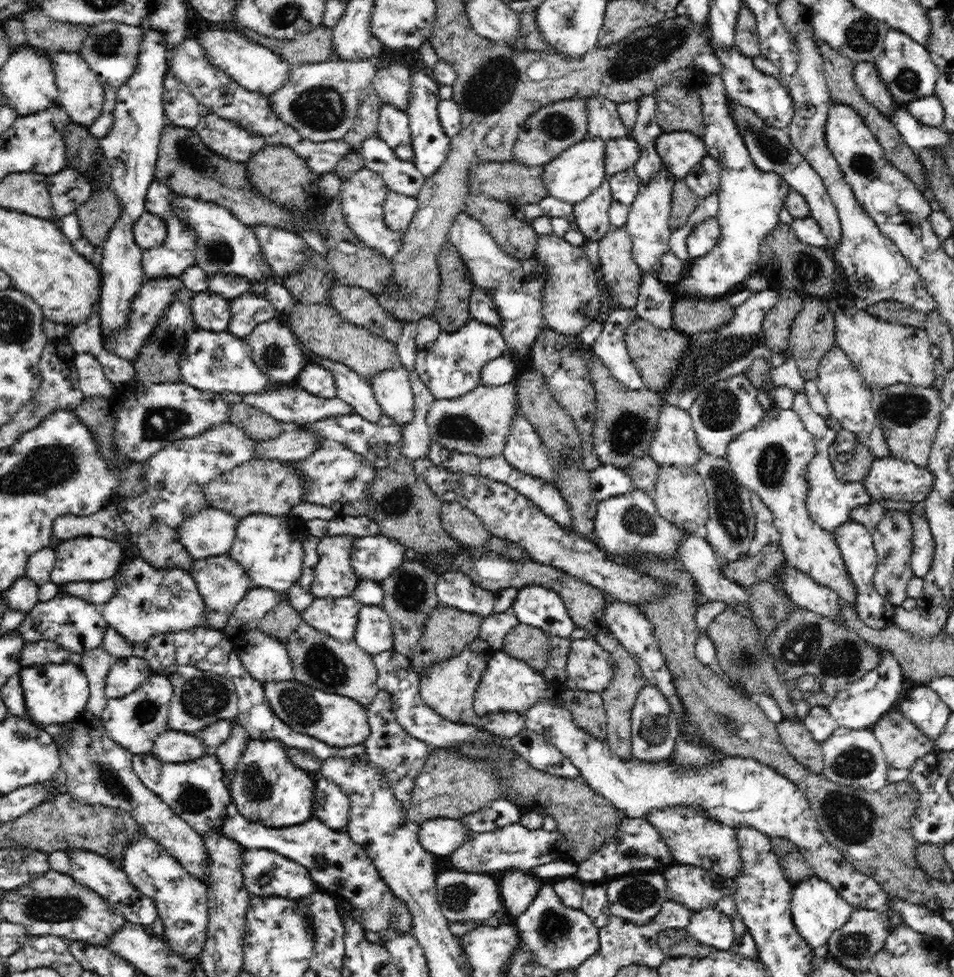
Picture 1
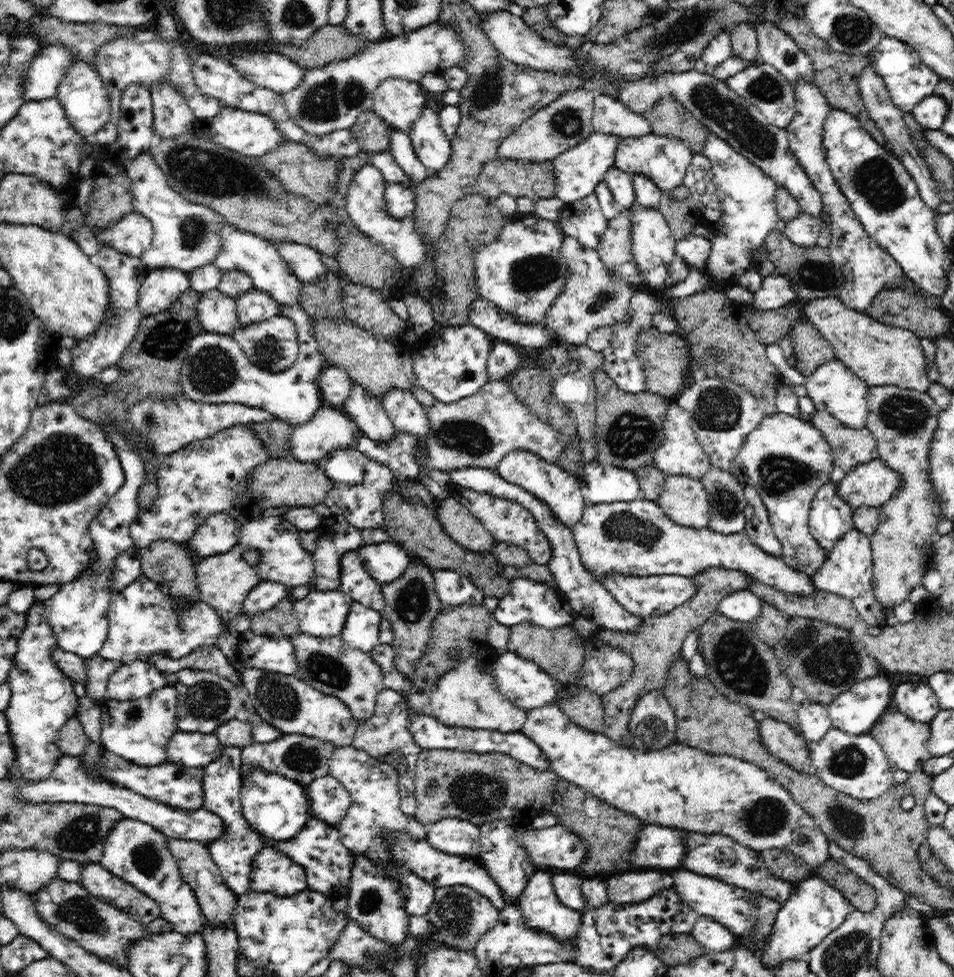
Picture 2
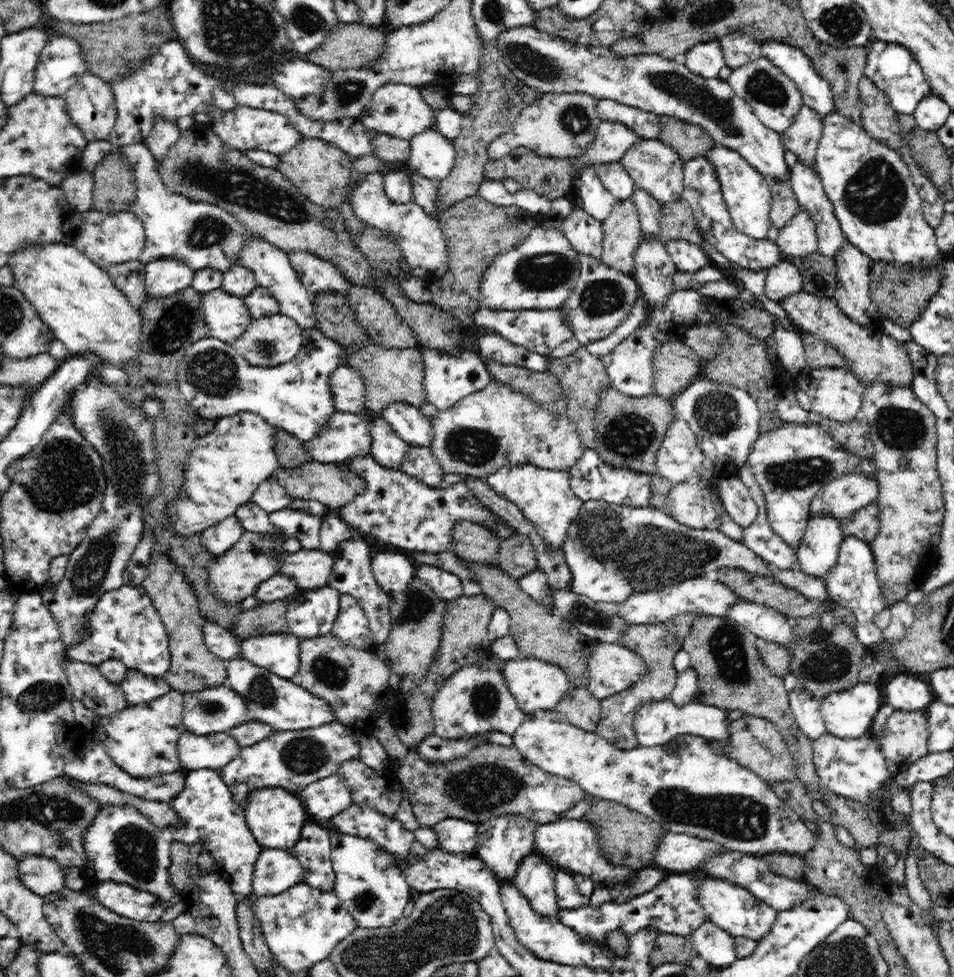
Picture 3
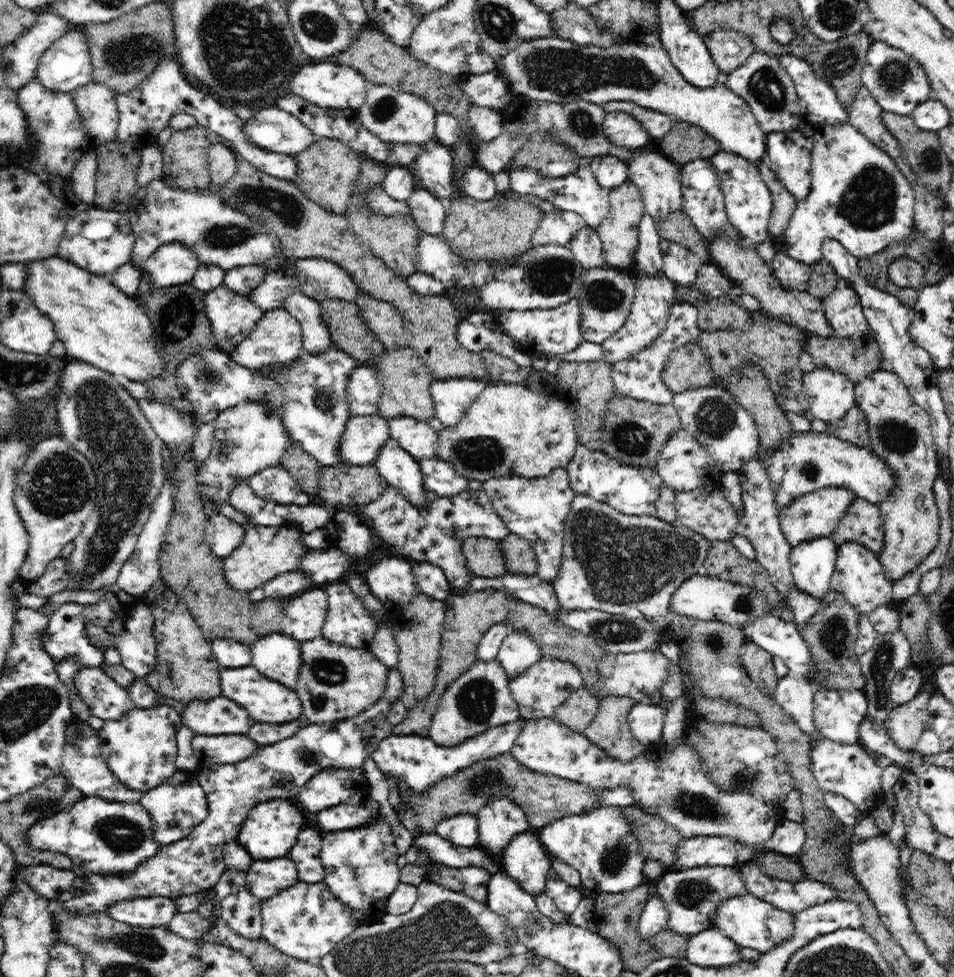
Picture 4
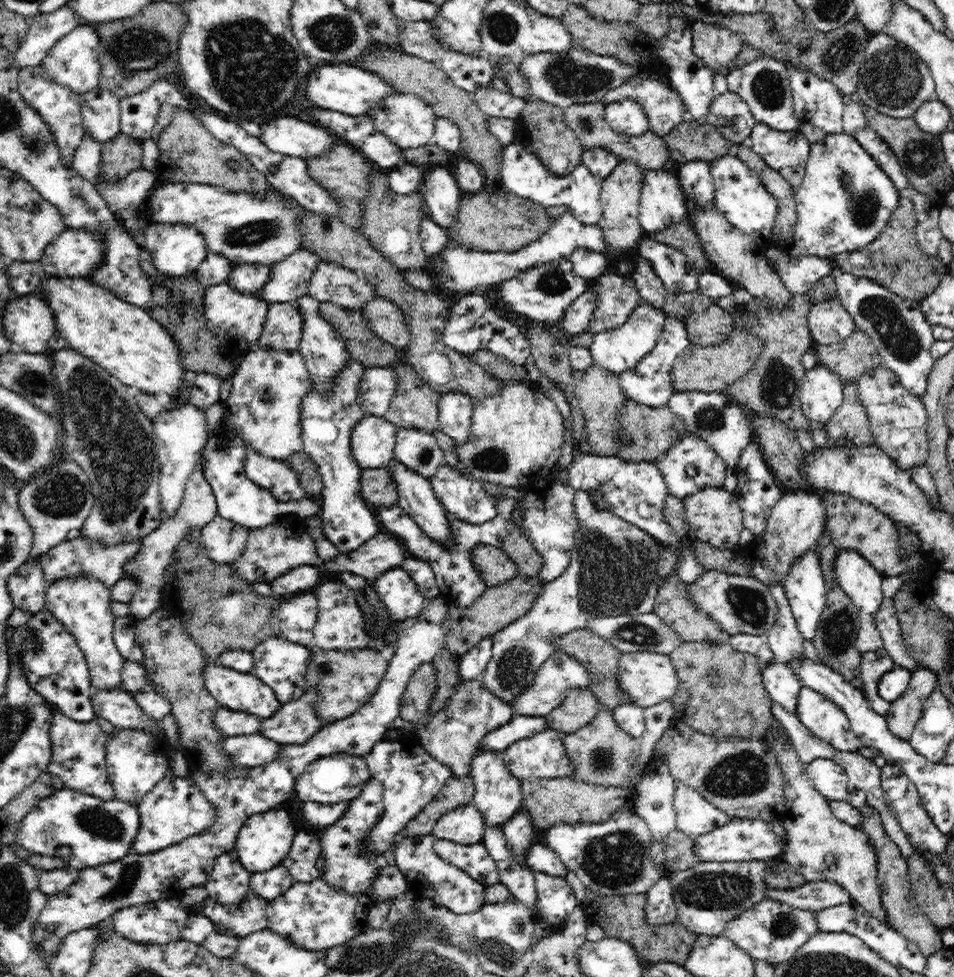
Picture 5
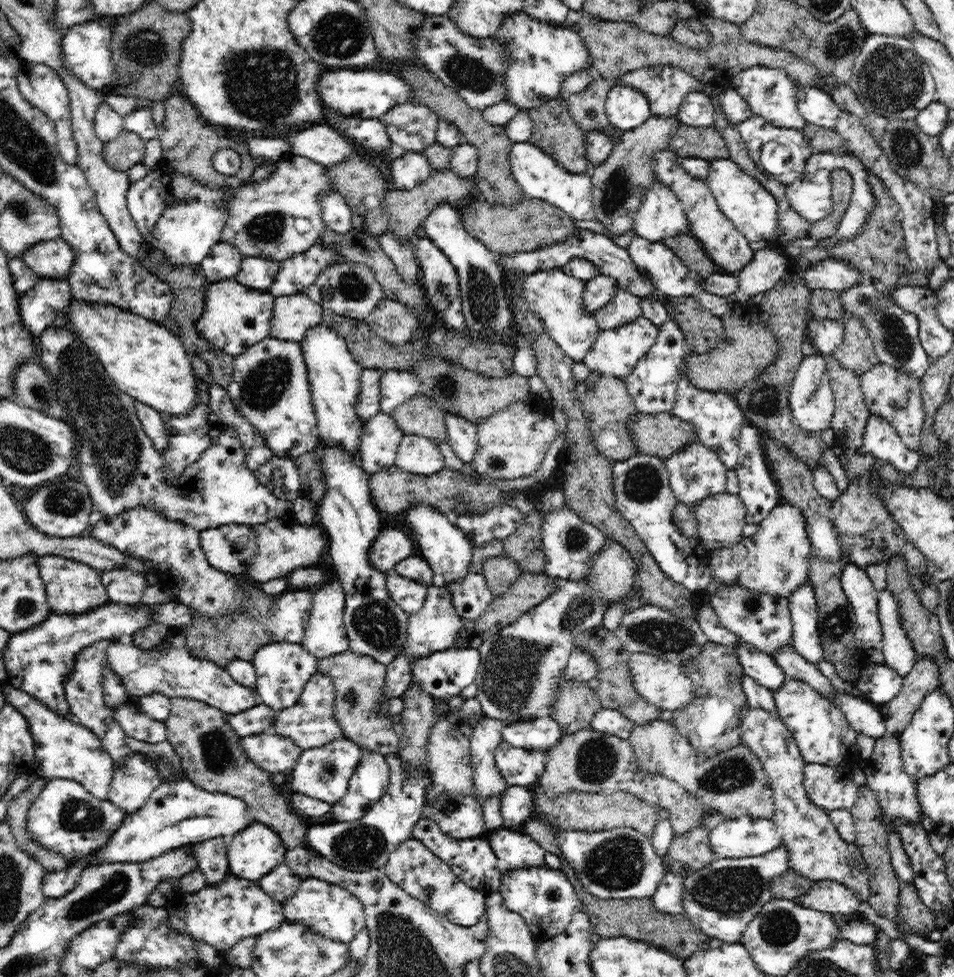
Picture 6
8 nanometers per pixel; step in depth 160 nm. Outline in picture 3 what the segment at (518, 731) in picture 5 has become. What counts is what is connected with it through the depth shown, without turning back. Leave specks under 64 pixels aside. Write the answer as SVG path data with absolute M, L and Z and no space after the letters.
M430 734L414 747L426 762L448 762L484 744L484 735L473 735L469 739L444 739Z

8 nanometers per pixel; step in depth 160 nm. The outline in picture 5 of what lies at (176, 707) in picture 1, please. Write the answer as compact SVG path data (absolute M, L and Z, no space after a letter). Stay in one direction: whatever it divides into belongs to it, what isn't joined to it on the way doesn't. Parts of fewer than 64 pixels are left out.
M221 707L214 714L214 727L224 736L240 736L258 733L263 720L247 712Z

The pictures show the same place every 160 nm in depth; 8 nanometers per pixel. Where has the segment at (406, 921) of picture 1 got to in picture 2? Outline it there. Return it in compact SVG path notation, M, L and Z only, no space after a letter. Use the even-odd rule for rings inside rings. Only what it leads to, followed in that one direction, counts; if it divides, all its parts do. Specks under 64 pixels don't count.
M63 755L60 762L46 780L38 782L26 782L19 785L20 801L26 803L39 802L69 802L80 804L95 804L106 808L115 808L126 818L141 820L146 824L151 824L156 830L159 830L167 838L179 840L192 840L204 844L210 844L210 841L218 840L223 834L223 820L217 814L204 808L190 811L178 807L168 806L154 799L146 798L138 793L120 785L96 781L88 777L82 767L78 757ZM312 816L306 821L304 828L291 840L284 842L268 841L262 837L265 847L271 846L286 854L296 864L300 864L306 872L308 889L320 892L331 899L346 896L350 878L352 878L352 864L356 860L356 854L342 843L340 833L334 826Z

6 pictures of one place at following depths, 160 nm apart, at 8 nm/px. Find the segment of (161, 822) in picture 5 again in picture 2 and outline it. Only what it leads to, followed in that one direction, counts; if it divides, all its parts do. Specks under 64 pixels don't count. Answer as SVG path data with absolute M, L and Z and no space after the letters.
M222 747L218 758L203 768L202 788L204 809L217 814L223 820L223 834L218 840L206 844L214 864L218 866L226 885L239 896L250 890L254 858L265 848L263 838L242 815L241 807L241 748Z

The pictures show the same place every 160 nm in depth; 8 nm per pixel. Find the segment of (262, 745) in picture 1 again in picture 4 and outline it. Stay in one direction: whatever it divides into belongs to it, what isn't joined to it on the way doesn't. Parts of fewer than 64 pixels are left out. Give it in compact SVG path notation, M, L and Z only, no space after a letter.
M278 798L262 802L248 813L238 833L238 842L254 861L285 858L298 841L304 824L302 810L295 800Z

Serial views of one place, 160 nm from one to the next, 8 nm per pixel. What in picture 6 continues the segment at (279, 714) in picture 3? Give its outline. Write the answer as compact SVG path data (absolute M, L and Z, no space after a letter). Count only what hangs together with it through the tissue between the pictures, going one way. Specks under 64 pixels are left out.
M180 630L175 631L161 651L140 649L129 639L115 640L108 645L107 664L120 676L132 700L154 693L162 694L169 699L191 698L219 708L227 715L242 712L260 702L255 688L246 688L238 684L225 668L212 661L192 656L186 647L185 634Z

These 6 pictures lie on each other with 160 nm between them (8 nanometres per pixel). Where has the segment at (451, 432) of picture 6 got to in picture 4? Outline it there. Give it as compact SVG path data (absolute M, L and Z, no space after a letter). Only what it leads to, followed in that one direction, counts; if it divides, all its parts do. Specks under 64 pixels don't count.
M472 379L434 380L430 386L435 416L445 427L454 427L491 382Z

